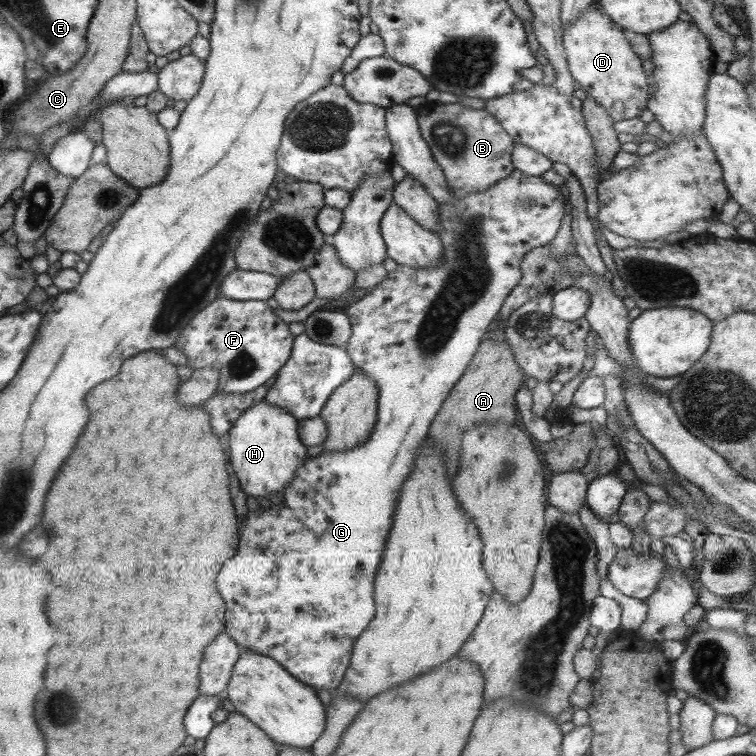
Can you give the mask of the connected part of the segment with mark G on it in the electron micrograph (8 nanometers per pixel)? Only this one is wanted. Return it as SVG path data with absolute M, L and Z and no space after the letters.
M513 169L505 178L497 180L491 194L485 192L485 198L475 200L463 200L464 194L450 190L451 202L438 204L438 227L437 237L441 241L441 262L435 268L409 268L403 264L396 264L395 270L387 272L386 276L373 288L368 289L365 296L357 300L355 304L345 308L344 313L349 319L349 338L345 344L345 351L353 363L354 368L359 368L365 376L373 380L377 387L377 420L370 432L369 439L363 445L347 449L343 452L319 453L315 457L306 457L305 461L295 469L293 479L283 487L283 503L263 510L260 508L247 510L247 516L237 520L239 532L239 544L237 552L223 564L217 574L217 593L225 604L224 630L240 650L249 649L263 656L271 657L280 664L293 678L309 686L313 691L326 690L333 692L341 682L343 674L349 666L350 656L354 640L359 637L369 625L375 612L373 601L373 584L375 572L381 563L381 552L385 548L385 536L389 534L389 524L393 522L393 504L397 502L397 492L401 490L401 482L409 472L413 470L413 456L417 454L417 448L421 440L428 436L429 424L437 414L453 385L469 365L477 351L479 343L487 336L487 326L494 320L499 312L505 297L515 287L521 268L519 261L529 252L529 249L548 244L555 236L563 219L565 197L560 188L545 182L541 177L525 176L517 169Z

